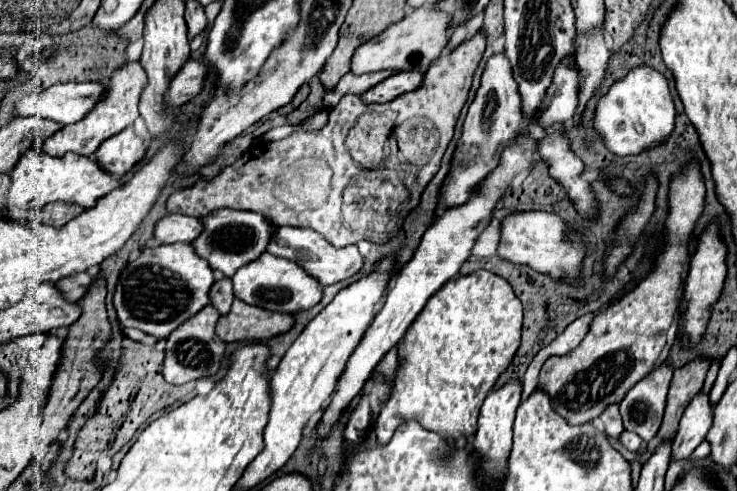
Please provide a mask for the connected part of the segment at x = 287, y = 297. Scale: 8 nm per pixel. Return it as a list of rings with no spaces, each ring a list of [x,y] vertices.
[[[263,253],[257,261],[243,265],[233,275],[233,291],[239,299],[247,301],[249,305],[259,305],[263,309],[281,313],[297,313],[301,309],[309,309],[321,299],[321,285],[313,277],[309,277],[293,261],[279,259],[271,253]]]

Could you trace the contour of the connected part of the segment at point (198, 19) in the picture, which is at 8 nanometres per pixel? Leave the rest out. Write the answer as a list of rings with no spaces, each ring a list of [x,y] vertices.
[[[187,1],[185,21],[187,21],[187,27],[189,27],[189,39],[195,39],[197,35],[201,35],[205,31],[207,17],[205,17],[205,11],[199,5],[199,1]]]

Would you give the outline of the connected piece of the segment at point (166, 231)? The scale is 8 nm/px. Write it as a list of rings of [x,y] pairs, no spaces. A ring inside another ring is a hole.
[[[165,215],[155,223],[155,237],[161,243],[191,243],[201,233],[201,221],[189,215]]]

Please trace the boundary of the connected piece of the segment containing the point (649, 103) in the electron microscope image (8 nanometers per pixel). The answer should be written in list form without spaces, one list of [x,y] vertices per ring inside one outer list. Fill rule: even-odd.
[[[641,65],[631,69],[625,77],[617,79],[609,87],[609,91],[603,97],[599,97],[595,105],[593,131],[601,135],[609,151],[625,157],[635,155],[667,139],[667,135],[673,131],[673,121],[675,121],[675,107],[667,87],[667,79],[659,71]]]

